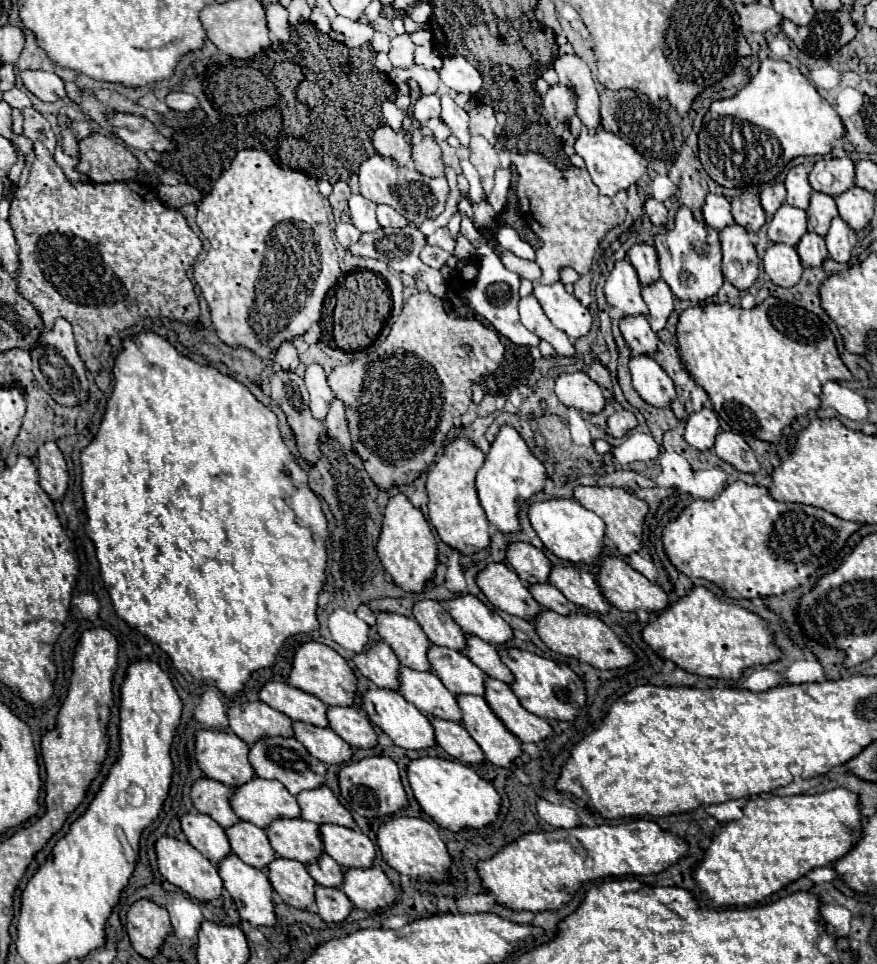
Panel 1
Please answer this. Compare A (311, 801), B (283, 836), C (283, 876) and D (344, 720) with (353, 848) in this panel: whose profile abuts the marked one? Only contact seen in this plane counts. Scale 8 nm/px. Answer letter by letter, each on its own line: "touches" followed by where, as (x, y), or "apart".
A: touches (339, 825)
B: touches (321, 839)
C: apart
D: apart

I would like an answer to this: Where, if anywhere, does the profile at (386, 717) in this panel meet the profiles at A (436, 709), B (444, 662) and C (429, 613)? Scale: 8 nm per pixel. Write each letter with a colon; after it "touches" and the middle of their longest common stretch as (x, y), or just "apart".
A: touches (413, 705)
B: apart
C: apart

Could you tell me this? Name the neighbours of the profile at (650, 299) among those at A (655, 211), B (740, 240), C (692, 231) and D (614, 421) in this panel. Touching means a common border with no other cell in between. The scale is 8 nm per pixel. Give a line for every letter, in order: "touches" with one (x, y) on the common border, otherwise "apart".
A: apart
B: apart
C: touches (668, 287)
D: apart

